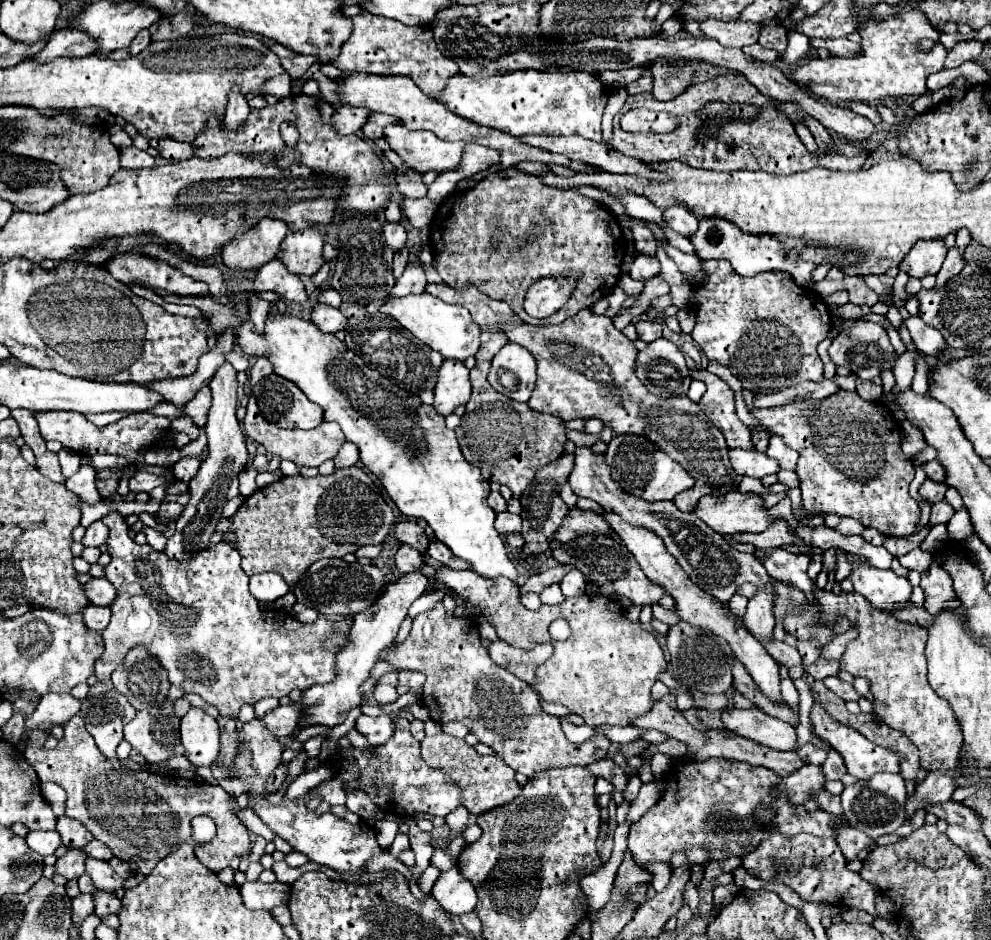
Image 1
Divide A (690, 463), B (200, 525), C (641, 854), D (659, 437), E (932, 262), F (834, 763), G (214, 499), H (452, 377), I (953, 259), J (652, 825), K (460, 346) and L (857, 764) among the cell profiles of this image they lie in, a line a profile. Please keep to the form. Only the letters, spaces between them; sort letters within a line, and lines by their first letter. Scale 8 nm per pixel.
A D
B G
C J
E
F
H
I
K
L

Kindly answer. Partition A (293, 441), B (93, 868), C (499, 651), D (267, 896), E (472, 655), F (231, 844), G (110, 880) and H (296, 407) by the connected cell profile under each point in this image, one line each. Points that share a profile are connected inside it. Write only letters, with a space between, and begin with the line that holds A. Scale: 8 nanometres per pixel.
A
B G
C
D
E
F
H

